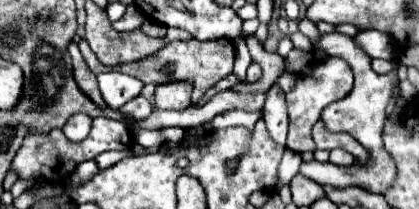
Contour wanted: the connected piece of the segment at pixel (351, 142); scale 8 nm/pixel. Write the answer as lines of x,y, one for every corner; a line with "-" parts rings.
318,122
314,126
314,132
312,132
312,138
316,142
316,148
318,150
334,150
334,148
344,148
346,152
350,152
358,164
366,164
370,160
370,152
366,148
362,148
352,136
348,134
332,134
332,132
326,132
324,124

